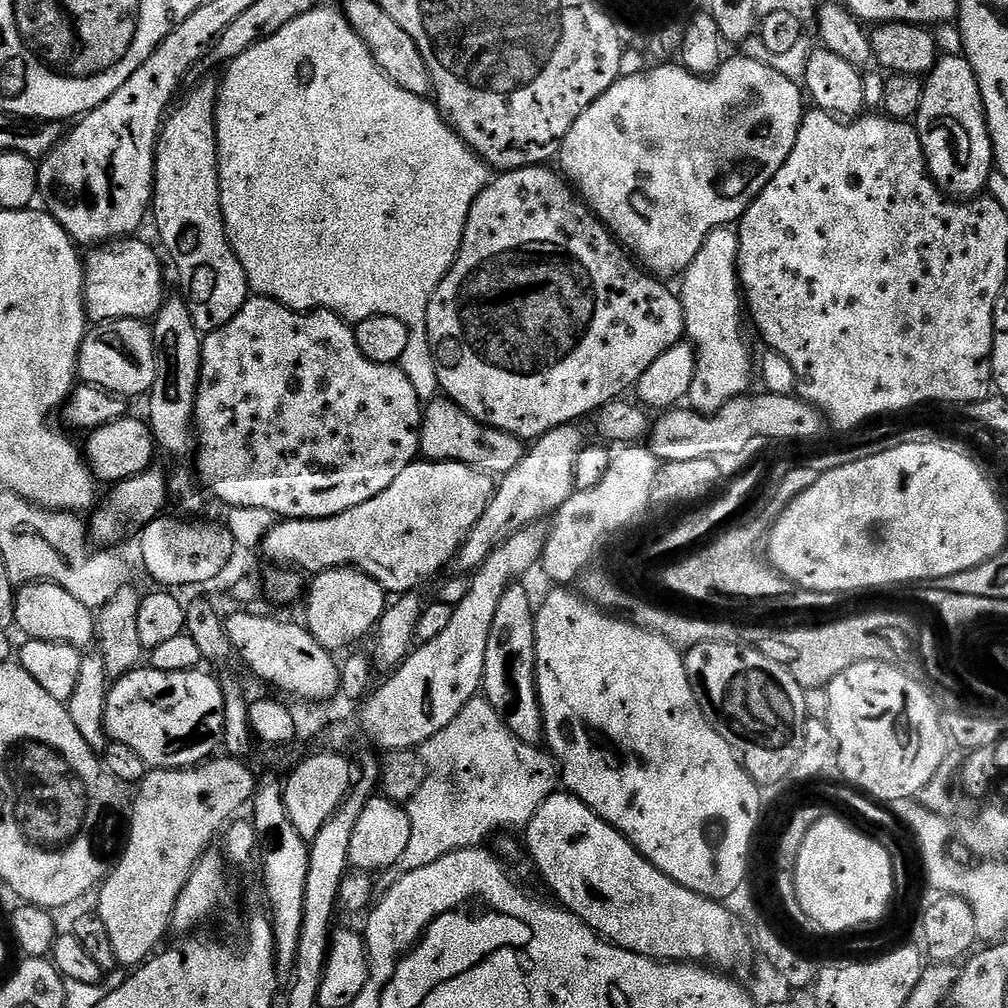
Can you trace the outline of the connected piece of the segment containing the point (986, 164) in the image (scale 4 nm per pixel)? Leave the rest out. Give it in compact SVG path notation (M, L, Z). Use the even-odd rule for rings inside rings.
M941 55L926 73L923 85L914 127L922 142L928 175L949 198L979 197L987 189L988 179L994 171L994 157L978 78L963 55Z

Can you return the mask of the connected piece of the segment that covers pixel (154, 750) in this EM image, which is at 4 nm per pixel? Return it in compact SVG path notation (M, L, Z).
M137 666L130 672L123 673L119 677L120 680L111 685L108 690L105 706L104 729L107 732L109 741L121 744L122 746L130 746L130 750L134 750L134 754L138 754L138 758L146 761L149 769L157 768L194 768L198 764L204 763L205 760L215 757L217 750L224 742L224 694L221 681L216 681L214 677L207 676L201 670L193 670L191 672L163 672L151 666Z

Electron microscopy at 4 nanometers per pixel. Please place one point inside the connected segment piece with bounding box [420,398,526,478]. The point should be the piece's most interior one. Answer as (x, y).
(446, 432)

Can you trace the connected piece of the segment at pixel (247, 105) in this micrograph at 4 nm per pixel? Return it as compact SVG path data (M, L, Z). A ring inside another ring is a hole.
M325 6L315 8L314 10L310 10L309 15L302 14L302 18L294 18L294 22L282 26L282 30L278 30L278 34L267 36L254 46L250 46L237 60L227 65L225 72L228 73L225 74L224 81L222 79L219 81L216 98L216 153L218 154L218 162L220 163L220 209L222 210L222 218L224 219L230 246L234 250L238 262L242 262L242 270L246 270L249 289L255 295L276 300L279 304L284 304L288 308L294 309L295 312L311 312L313 310L334 312L341 320L349 322L359 322L371 316L393 316L394 318L398 318L398 322L402 322L408 327L409 349L427 349L428 307L430 306L430 298L434 294L434 290L438 290L442 278L446 278L450 266L456 261L456 255L462 246L462 238L464 237L470 210L474 206L478 194L482 194L482 190L490 182L490 169L488 165L475 152L468 149L466 142L462 142L462 138L458 138L458 134L454 129L440 117L440 112L431 99L419 96L418 94L410 94L410 90L402 90L402 86L394 86L394 82L390 82L390 78L386 78L384 71L377 64L372 63L372 52L362 42L360 35L352 29L350 22L344 17L344 13L339 7L331 8L331 6Z

